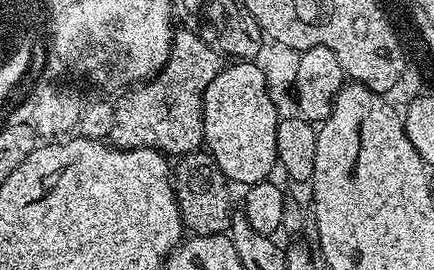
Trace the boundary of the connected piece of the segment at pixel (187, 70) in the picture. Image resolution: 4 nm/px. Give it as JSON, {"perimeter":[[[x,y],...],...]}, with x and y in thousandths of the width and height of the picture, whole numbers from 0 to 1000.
{"perimeter":[[[415,104],[410,119],[396,133],[394,144],[394,196],[385,207],[385,230],[371,248],[366,270],[359,270],[355,285],[343,300],[332,300],[309,322],[295,326],[290,337],[272,348],[274,374],[263,378],[265,396],[265,452],[260,456],[260,485],[251,511],[253,533],[263,537],[270,552],[362,552],[378,574],[419,574],[426,567],[452,563],[468,537],[468,341],[472,322],[482,322],[482,307],[491,307],[491,293],[505,274],[509,252],[509,200],[495,170],[482,159],[468,159],[463,144],[445,130],[435,111]]]}

